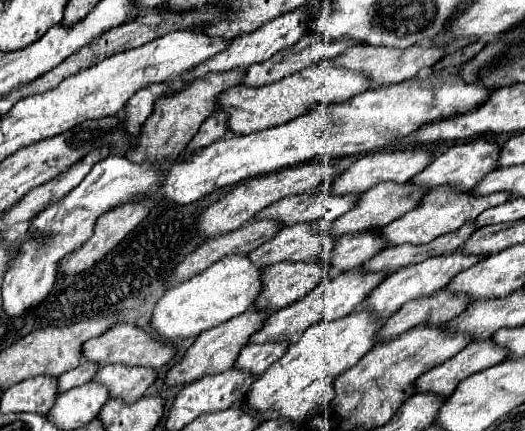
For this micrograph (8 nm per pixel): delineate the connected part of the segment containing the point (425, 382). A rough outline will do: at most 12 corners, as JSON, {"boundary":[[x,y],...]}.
{"boundary":[[471,342],[419,376],[415,394],[447,398],[463,378],[499,364],[507,352]]}

